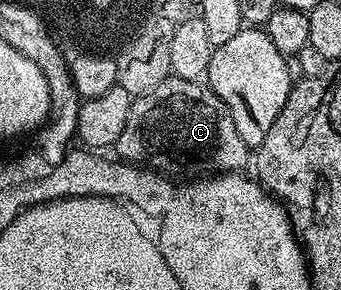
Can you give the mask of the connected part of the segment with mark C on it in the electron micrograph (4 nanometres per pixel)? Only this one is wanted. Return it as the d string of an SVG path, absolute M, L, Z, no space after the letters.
M168 78L156 89L131 101L125 130L113 149L118 159L166 174L171 178L195 178L200 174L239 172L247 164L247 143L233 126L233 114L206 83Z

